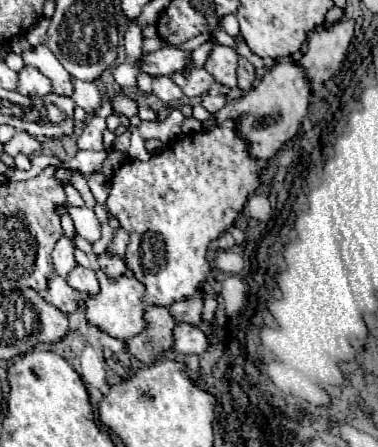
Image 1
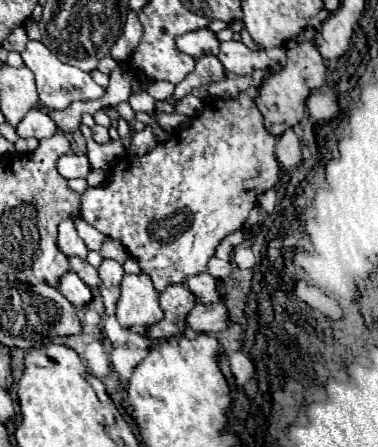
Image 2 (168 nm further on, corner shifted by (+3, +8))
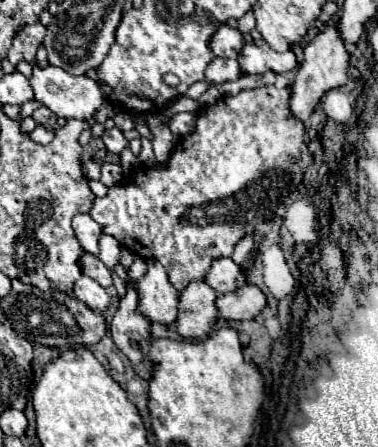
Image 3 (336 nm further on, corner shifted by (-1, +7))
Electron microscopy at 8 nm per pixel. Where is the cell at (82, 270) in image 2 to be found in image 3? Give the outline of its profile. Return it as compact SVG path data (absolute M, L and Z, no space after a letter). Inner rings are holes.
M85 253L85 255L81 257L81 271L83 271L85 275L89 275L91 279L95 279L101 287L109 287L109 285L113 283L111 271L109 271L109 269L103 265L103 261L99 261L99 257L95 257L95 255Z

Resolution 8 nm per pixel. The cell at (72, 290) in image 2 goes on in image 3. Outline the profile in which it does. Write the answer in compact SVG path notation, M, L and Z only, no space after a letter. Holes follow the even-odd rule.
M81 275L77 281L75 281L75 297L79 301L83 301L87 307L91 307L93 311L105 311L109 307L109 295L105 293L105 289L95 283L91 277L87 275Z

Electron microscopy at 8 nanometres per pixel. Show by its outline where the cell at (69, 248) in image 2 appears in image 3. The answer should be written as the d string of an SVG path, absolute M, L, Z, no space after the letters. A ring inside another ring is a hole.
M85 213L75 215L73 231L75 231L75 237L77 237L79 245L83 247L83 251L87 251L91 255L99 255L97 241L99 241L101 233L99 233L99 225L95 225L95 221L89 215L85 215Z

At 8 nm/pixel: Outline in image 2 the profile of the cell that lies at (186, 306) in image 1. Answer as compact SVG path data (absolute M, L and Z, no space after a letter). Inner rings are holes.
M201 272L199 276L189 276L185 284L195 294L197 302L211 304L211 302L219 302L221 300L217 278L213 278L209 272Z

